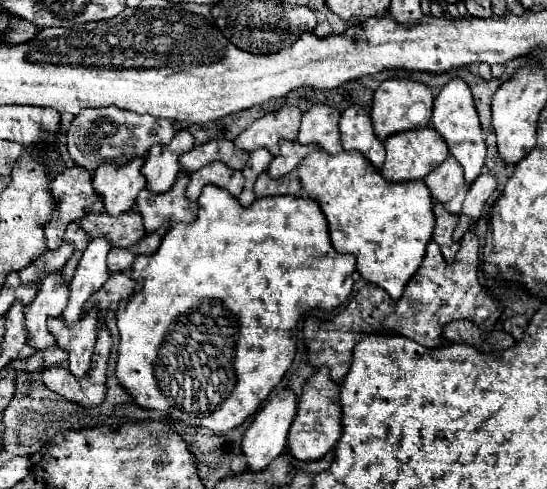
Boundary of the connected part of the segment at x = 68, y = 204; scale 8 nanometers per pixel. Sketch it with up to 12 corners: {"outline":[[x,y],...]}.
{"outline":[[80,167],[56,177],[56,207],[46,227],[50,251],[70,223],[104,211],[90,173]]}

